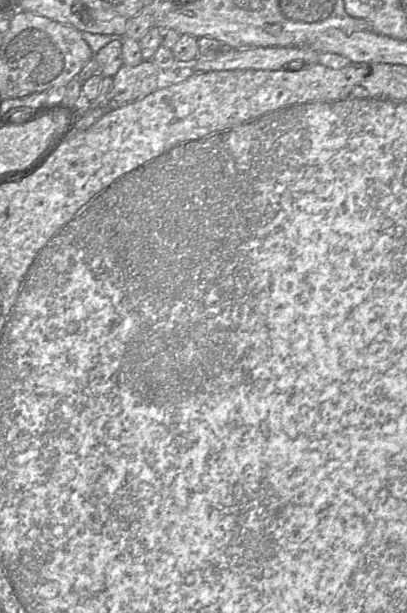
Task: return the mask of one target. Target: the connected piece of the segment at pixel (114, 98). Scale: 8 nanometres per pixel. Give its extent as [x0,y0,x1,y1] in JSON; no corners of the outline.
[110,60,160,108]

